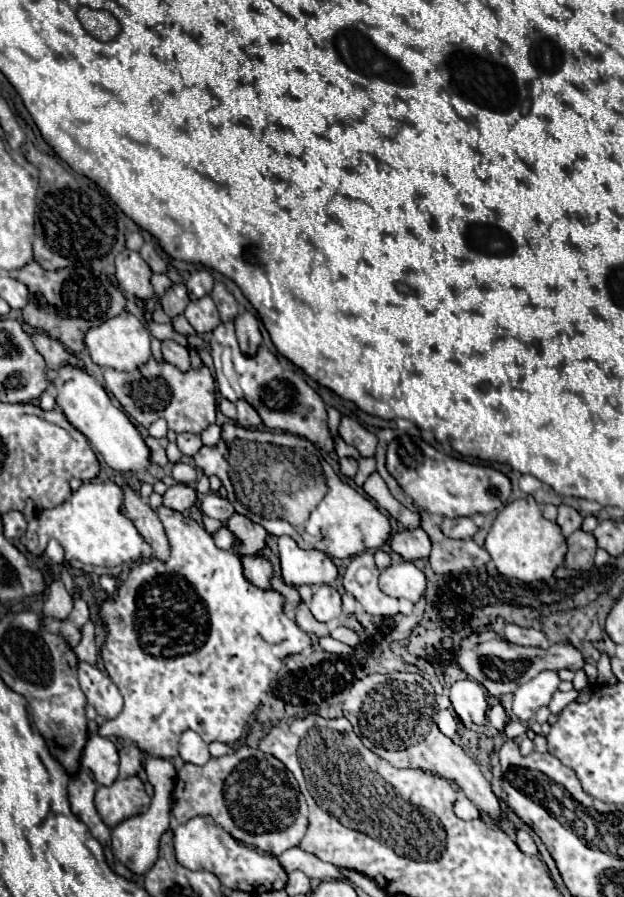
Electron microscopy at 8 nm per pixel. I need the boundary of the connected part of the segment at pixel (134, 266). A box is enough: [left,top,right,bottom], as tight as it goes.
[115,250,153,300]

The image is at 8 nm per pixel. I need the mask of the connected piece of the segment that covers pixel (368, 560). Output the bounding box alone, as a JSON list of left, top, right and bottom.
[343,552,399,616]

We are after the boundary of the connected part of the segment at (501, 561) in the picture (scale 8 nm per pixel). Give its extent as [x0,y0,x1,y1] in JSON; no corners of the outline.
[485,496,567,582]

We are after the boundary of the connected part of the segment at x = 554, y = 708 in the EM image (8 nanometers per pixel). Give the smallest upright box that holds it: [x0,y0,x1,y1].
[549,689,579,714]

